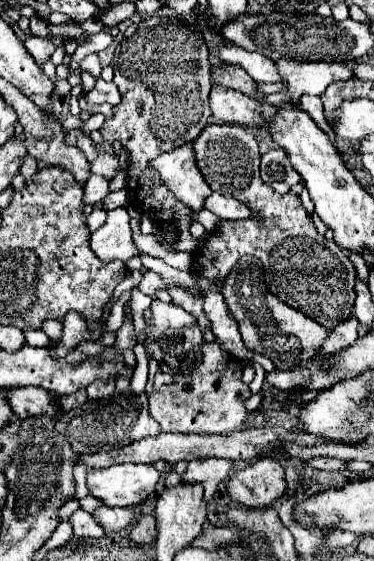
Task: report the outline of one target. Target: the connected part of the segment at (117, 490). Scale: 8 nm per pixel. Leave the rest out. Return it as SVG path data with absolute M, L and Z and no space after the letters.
M114 464L108 468L88 470L86 486L90 494L102 500L106 506L136 506L154 492L158 478L160 478L160 472L150 464Z

